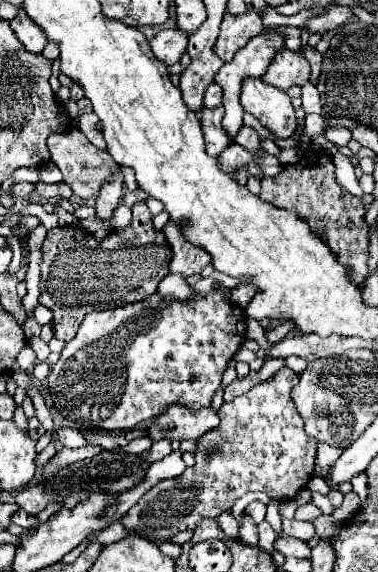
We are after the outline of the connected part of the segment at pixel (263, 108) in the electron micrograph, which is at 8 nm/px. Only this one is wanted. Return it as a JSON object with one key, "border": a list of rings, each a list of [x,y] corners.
{"border":[[[263,80],[243,82],[241,106],[277,138],[289,138],[297,128],[295,108],[287,92],[267,86]]]}

